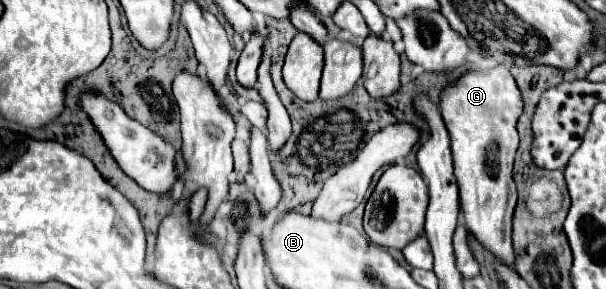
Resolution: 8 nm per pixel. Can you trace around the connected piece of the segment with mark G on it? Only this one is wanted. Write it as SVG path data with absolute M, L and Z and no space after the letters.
M497 66L491 72L469 72L459 78L453 86L447 86L441 92L441 116L449 130L451 150L453 150L453 166L455 178L459 184L459 200L461 210L465 212L465 226L473 234L473 238L489 250L501 264L515 270L515 250L513 250L513 212L517 204L517 190L513 182L513 156L519 144L517 136L517 118L523 110L521 92L505 66Z

